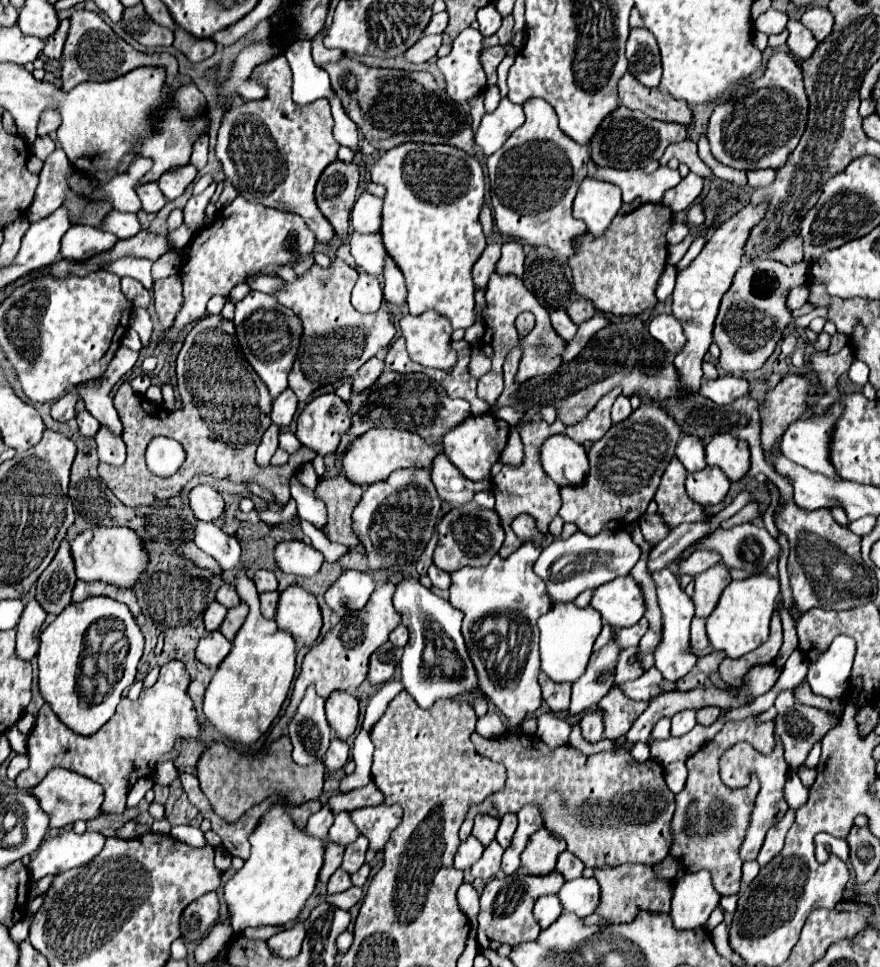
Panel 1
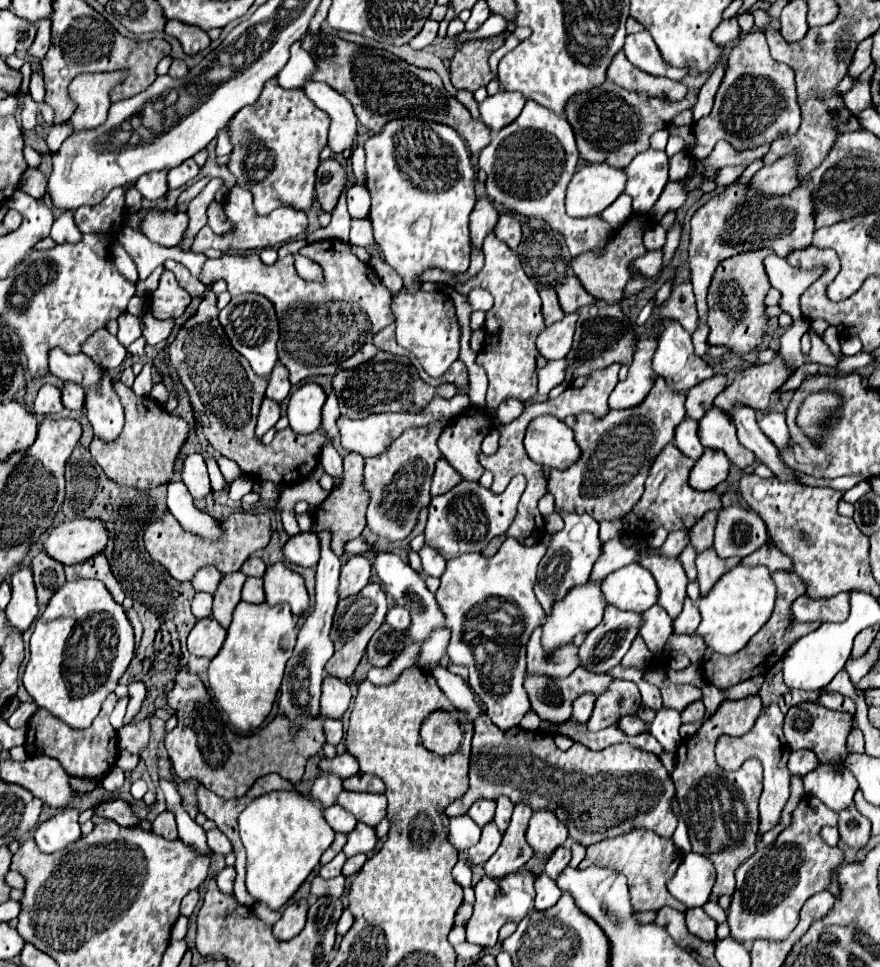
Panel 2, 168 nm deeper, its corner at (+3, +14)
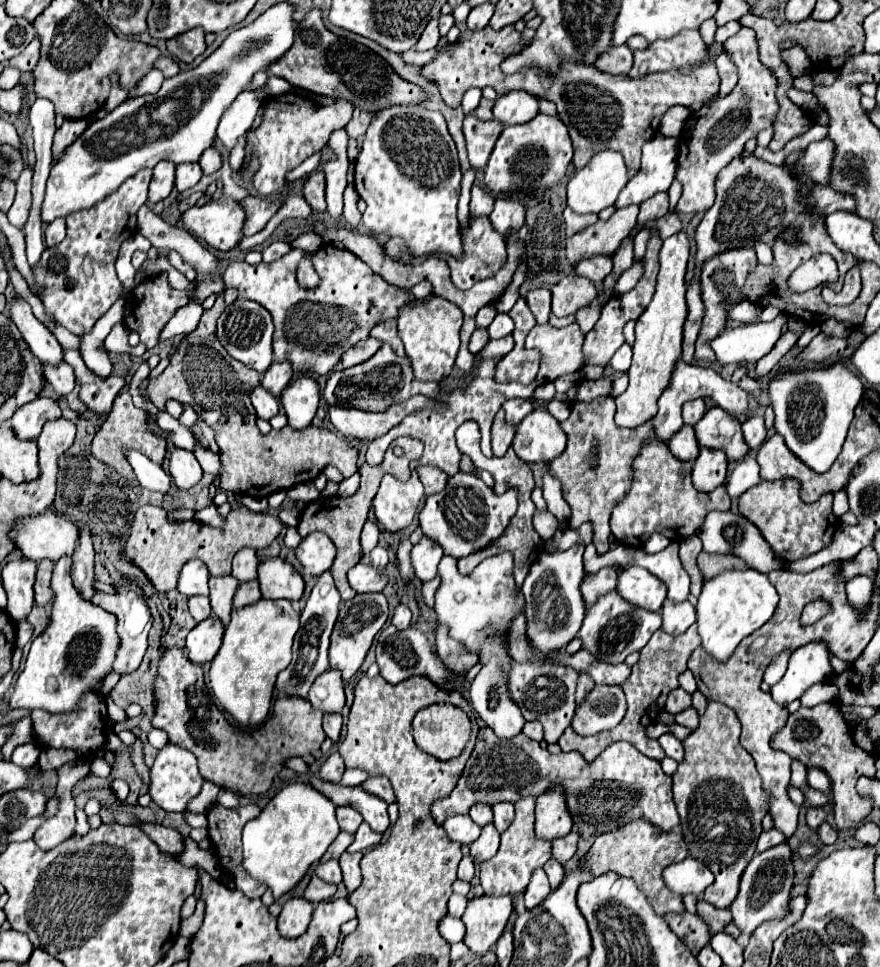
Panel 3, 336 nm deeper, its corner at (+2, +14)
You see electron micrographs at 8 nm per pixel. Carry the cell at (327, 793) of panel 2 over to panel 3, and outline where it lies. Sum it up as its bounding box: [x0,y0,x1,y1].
[318,752,344,784]

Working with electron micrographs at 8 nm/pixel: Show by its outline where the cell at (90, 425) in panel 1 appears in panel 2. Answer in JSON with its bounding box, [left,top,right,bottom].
[61,382,85,410]

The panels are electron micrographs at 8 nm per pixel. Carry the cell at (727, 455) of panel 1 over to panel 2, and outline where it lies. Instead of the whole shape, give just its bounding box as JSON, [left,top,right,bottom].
[699,408,755,468]

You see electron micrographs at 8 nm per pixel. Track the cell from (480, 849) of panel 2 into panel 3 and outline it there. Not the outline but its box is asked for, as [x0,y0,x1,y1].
[470,824,500,864]

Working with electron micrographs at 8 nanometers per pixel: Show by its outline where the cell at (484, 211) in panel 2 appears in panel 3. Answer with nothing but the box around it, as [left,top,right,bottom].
[470,186,494,218]

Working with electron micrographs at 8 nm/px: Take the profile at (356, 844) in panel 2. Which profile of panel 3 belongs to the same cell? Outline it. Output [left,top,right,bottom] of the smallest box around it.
[348,822,382,852]

